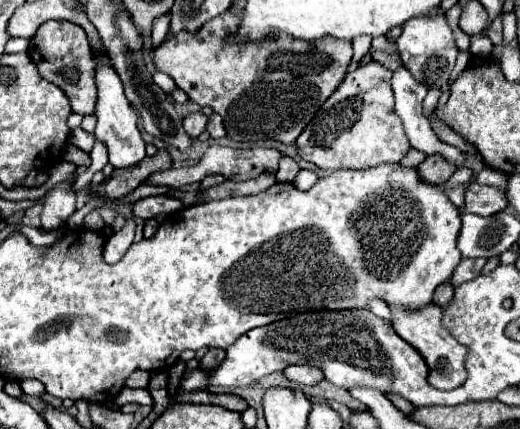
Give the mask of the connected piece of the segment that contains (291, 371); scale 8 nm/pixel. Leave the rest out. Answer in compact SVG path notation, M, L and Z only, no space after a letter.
M288 366L284 370L284 376L292 382L298 382L298 384L306 384L306 386L314 386L318 384L320 380L324 380L322 372L318 368L312 368L312 366Z

